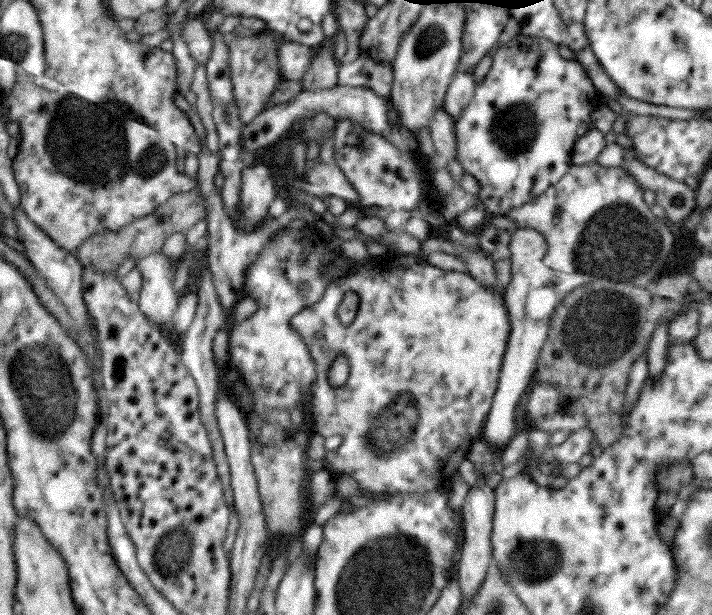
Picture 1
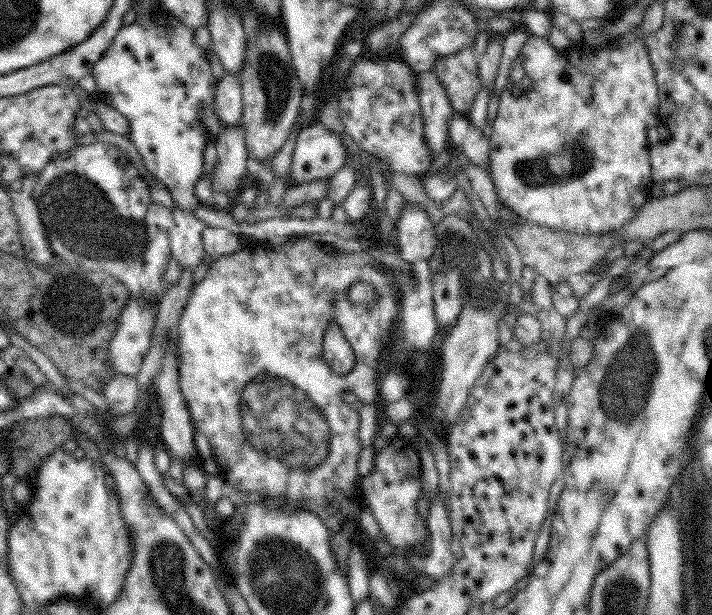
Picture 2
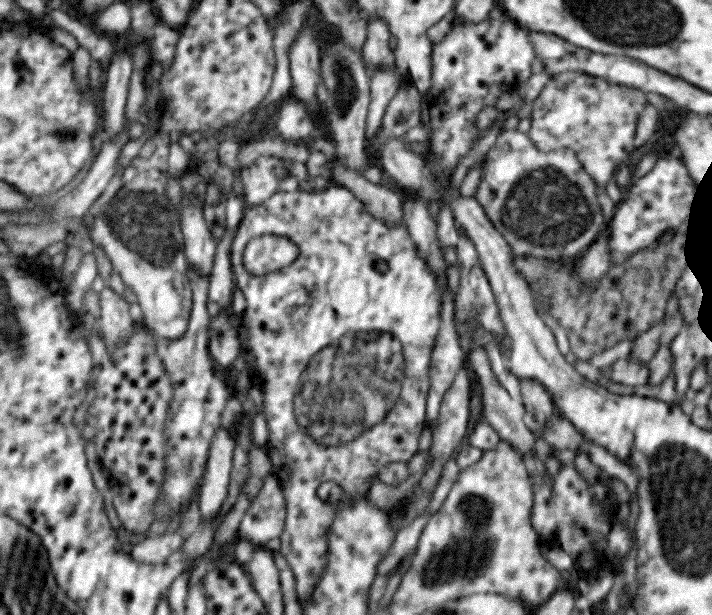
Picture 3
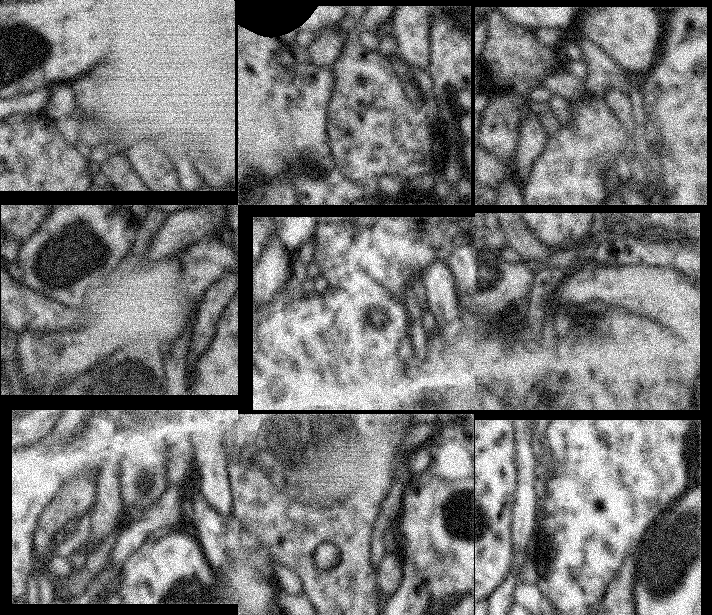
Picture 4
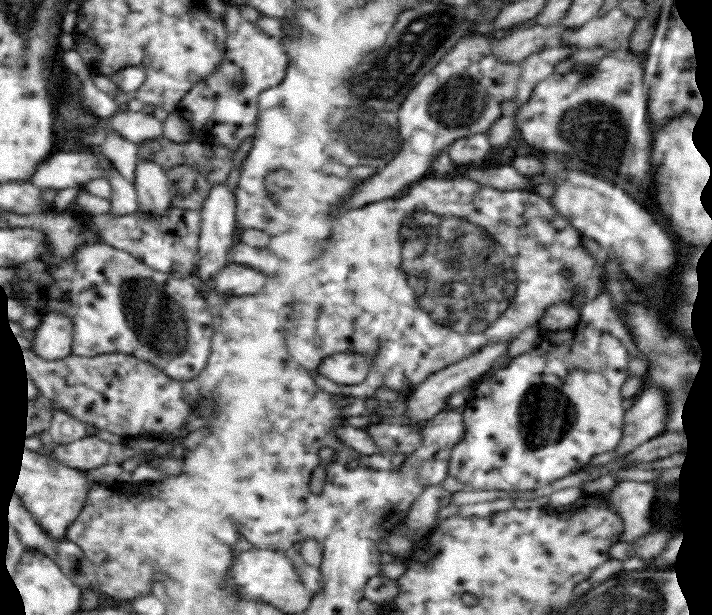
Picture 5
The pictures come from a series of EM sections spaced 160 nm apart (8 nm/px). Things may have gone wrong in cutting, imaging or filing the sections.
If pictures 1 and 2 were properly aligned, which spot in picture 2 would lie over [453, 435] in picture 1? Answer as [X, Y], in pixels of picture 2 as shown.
[219, 418]

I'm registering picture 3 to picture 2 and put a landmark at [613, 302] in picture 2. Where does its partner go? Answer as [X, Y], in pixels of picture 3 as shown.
[24, 258]

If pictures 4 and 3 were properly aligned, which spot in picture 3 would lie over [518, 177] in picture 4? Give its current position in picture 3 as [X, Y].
[92, 129]

